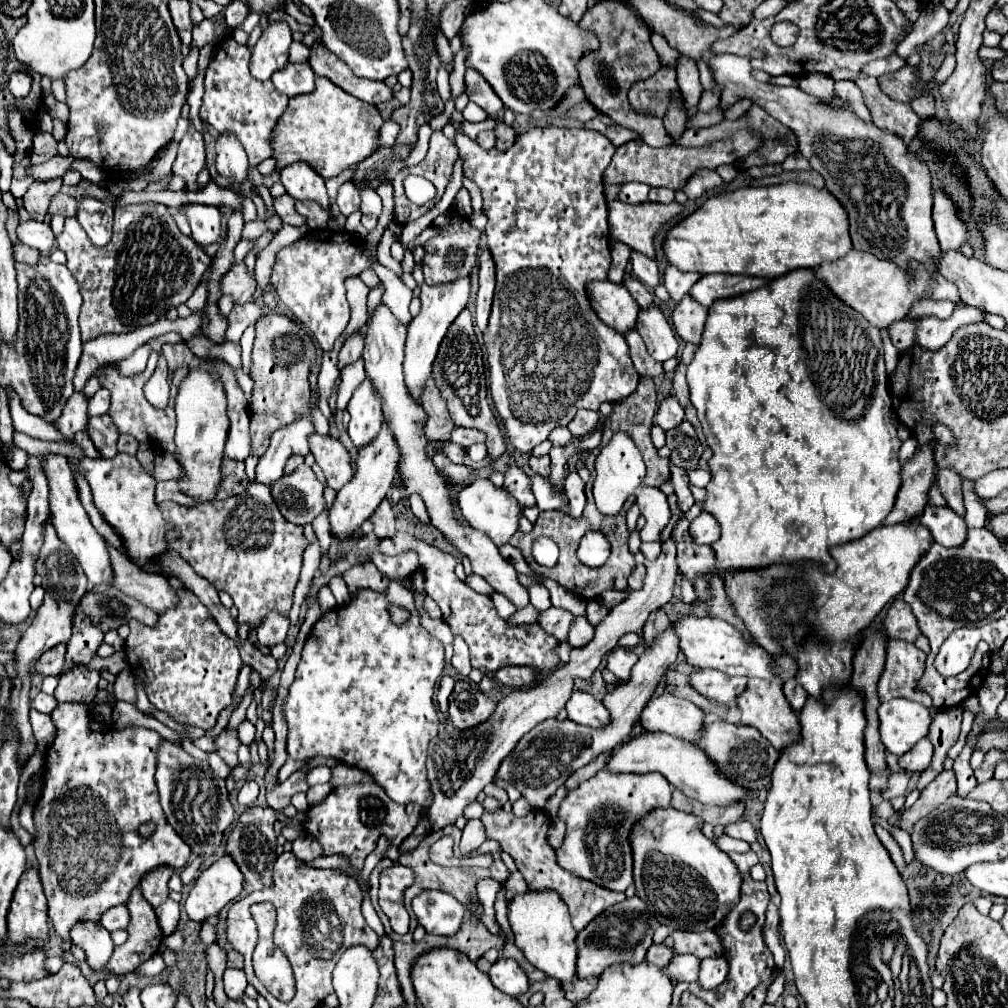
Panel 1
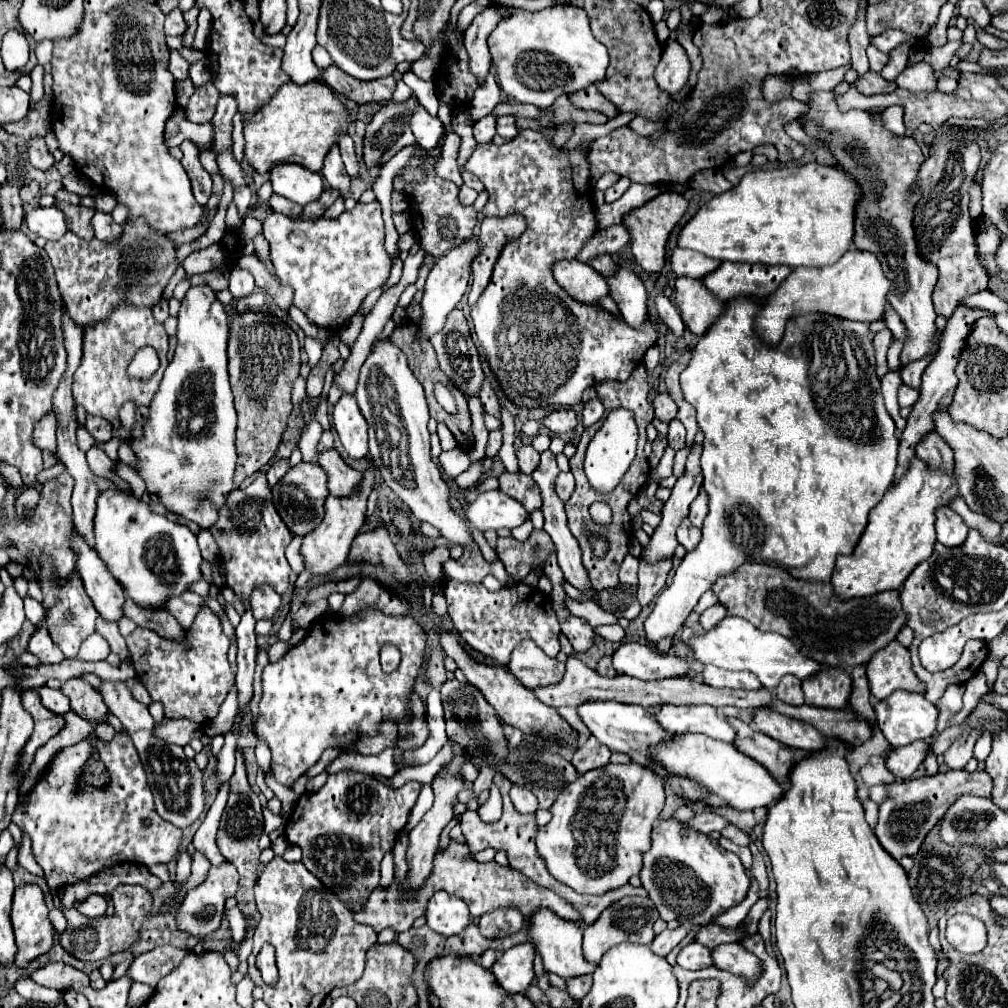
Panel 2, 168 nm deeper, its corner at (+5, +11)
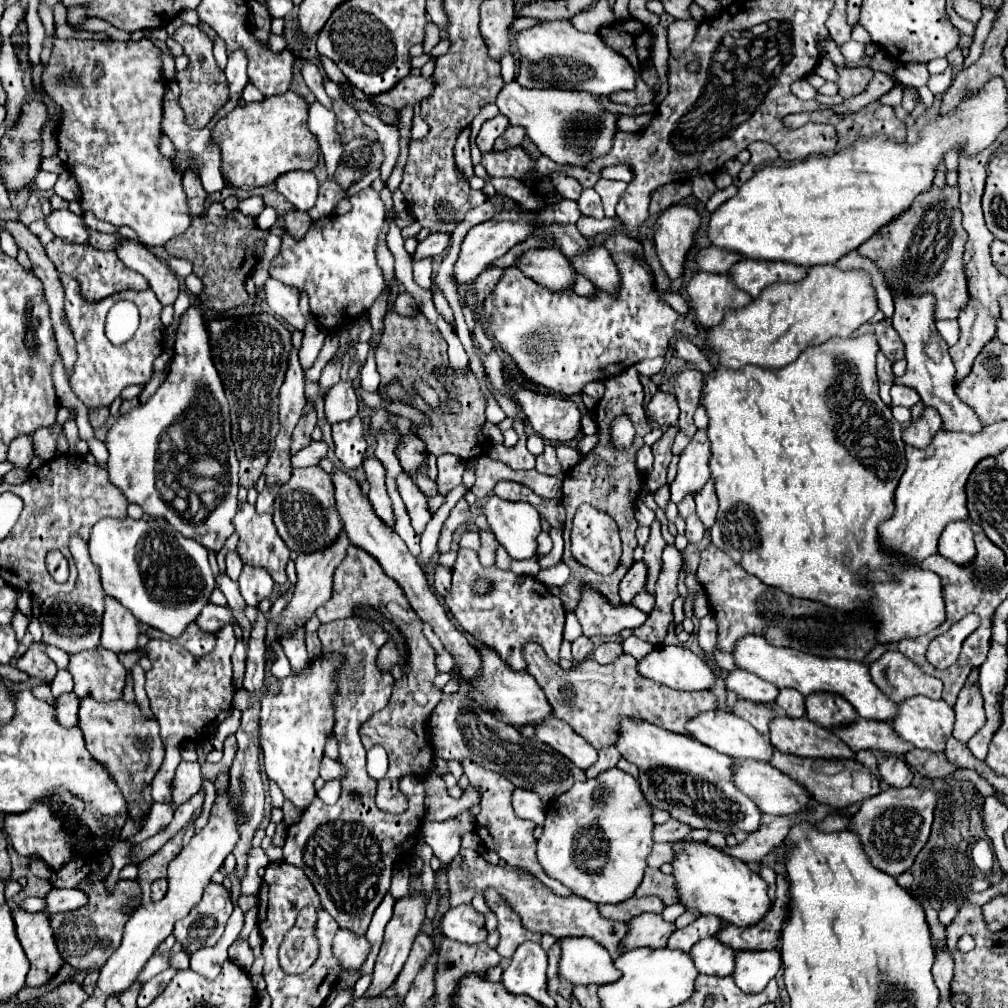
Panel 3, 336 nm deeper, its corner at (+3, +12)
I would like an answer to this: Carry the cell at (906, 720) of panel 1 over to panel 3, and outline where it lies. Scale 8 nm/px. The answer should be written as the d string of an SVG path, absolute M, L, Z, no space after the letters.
M912 696L898 704L896 716L890 720L894 732L922 750L944 750L952 734L954 710L944 700Z

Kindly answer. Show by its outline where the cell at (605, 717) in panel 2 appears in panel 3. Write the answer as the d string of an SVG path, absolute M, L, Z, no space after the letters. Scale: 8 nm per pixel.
M620 716L616 744L622 758L640 768L640 786L654 808L668 810L672 818L692 826L710 828L722 834L752 834L760 826L760 810L732 784L730 758L700 744L698 740L670 732L648 720Z

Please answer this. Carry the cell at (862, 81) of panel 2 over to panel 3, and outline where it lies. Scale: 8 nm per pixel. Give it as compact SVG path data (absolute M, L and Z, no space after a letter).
M838 68L838 74L840 74L840 82L838 82L838 88L840 88L840 96L842 98L852 98L860 92L866 90L866 86L870 84L874 72L872 68Z

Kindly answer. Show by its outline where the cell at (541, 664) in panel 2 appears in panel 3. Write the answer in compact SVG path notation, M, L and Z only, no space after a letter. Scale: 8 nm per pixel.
M536 642L524 644L526 672L536 678L536 682L548 694L548 702L554 708L554 716L568 722L582 738L586 738L596 750L612 746L612 732L616 730L616 716L636 716L658 724L666 730L686 734L686 720L692 716L716 710L716 696L710 690L680 692L664 684L648 680L636 672L636 660L630 654L622 654L614 664L600 666L596 660L588 658L576 668L562 670L560 664L552 662L544 648Z

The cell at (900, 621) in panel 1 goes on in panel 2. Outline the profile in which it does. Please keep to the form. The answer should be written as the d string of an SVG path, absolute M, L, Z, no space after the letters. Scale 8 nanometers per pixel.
M744 563L734 573L718 577L712 585L728 617L742 617L762 631L774 631L788 637L794 647L824 665L854 667L866 665L870 657L894 641L906 615L898 591L882 591L862 599L840 599L830 583L808 583L790 577L780 567Z

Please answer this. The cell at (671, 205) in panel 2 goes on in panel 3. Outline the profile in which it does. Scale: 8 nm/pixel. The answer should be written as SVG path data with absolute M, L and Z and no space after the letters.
M686 204L666 208L654 224L654 248L668 278L678 278L684 268L684 256L694 242L700 218Z

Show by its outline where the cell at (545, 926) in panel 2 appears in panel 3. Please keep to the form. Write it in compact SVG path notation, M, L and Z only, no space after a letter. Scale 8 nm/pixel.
M560 938L558 974L576 984L604 984L616 982L620 970L614 966L606 948L588 938Z

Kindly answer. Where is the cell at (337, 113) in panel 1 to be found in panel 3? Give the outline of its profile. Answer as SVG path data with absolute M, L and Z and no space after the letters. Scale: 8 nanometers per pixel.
M292 90L264 98L262 102L236 106L214 126L212 138L222 148L222 176L230 186L254 190L258 186L272 184L284 172L314 170L318 164L320 144L308 130L306 120L308 102Z

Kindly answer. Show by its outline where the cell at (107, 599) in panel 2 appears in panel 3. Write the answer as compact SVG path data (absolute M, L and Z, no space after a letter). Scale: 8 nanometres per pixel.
M104 596L106 612L102 616L102 648L112 652L132 652L136 650L136 638L140 634L136 618L112 596Z

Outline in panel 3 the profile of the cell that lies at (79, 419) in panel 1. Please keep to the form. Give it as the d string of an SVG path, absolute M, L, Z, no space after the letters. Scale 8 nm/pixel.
M24 434L16 440L12 440L8 450L8 460L14 462L18 468L28 468L28 464L34 458L34 446L32 446L32 434Z

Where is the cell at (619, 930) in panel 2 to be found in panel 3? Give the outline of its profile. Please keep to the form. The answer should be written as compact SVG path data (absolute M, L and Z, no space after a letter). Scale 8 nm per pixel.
M644 912L634 916L626 922L628 932L624 940L620 942L622 948L636 948L636 946L648 946L648 948L664 948L668 942L668 936L676 930L672 922L664 922L660 914Z

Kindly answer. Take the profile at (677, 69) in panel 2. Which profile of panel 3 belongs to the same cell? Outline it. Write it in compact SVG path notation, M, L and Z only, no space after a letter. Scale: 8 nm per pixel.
M676 20L674 24L668 26L668 50L672 58L680 58L684 50L688 50L688 46L694 40L696 28L698 28L696 20Z

